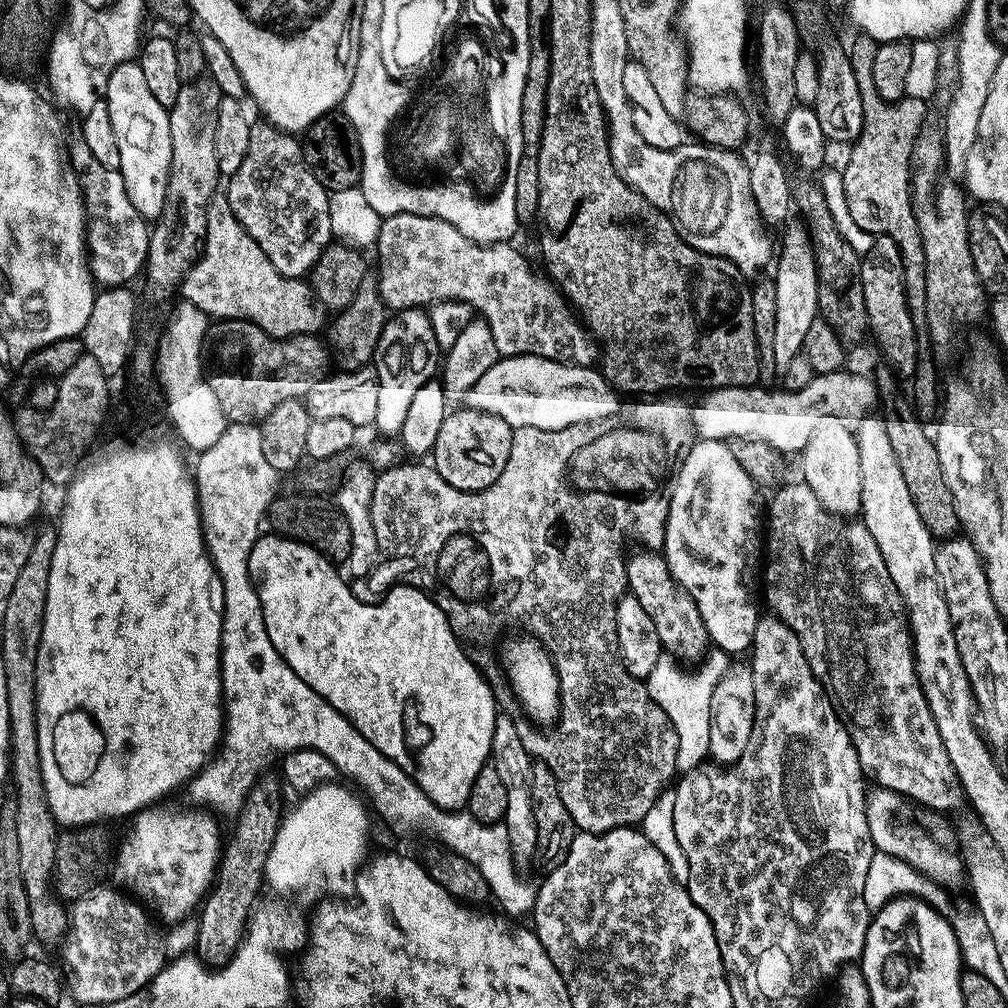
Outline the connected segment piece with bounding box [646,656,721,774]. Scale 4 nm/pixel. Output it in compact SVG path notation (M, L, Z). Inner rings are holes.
M661 656L655 664L654 670L648 676L646 685L648 696L666 712L668 719L675 727L675 732L678 734L679 750L675 764L677 771L683 774L698 767L709 757L712 696L717 682L721 678L721 673L716 665L704 662L699 665L702 680L698 676L692 678L680 668L682 666L674 658L673 660L668 656Z

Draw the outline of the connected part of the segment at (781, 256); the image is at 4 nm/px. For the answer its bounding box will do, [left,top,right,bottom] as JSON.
[770,227,820,362]

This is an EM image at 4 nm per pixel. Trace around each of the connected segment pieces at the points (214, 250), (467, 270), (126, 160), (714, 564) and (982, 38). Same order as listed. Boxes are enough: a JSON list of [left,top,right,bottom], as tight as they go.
[[183,194,325,338],[374,214,598,365],[106,62,172,218],[662,439,761,652],[942,22,1002,178]]

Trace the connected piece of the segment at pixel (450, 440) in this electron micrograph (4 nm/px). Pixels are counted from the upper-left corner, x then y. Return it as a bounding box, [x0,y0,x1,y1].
[430,406,513,491]

